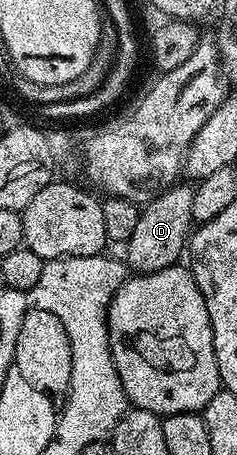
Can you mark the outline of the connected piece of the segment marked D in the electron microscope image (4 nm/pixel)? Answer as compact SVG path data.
M175 183L162 190L159 197L141 206L136 227L132 231L132 239L124 242L124 260L135 274L164 271L183 260L184 250L192 232L190 208L194 198L194 189L189 184L186 185Z

